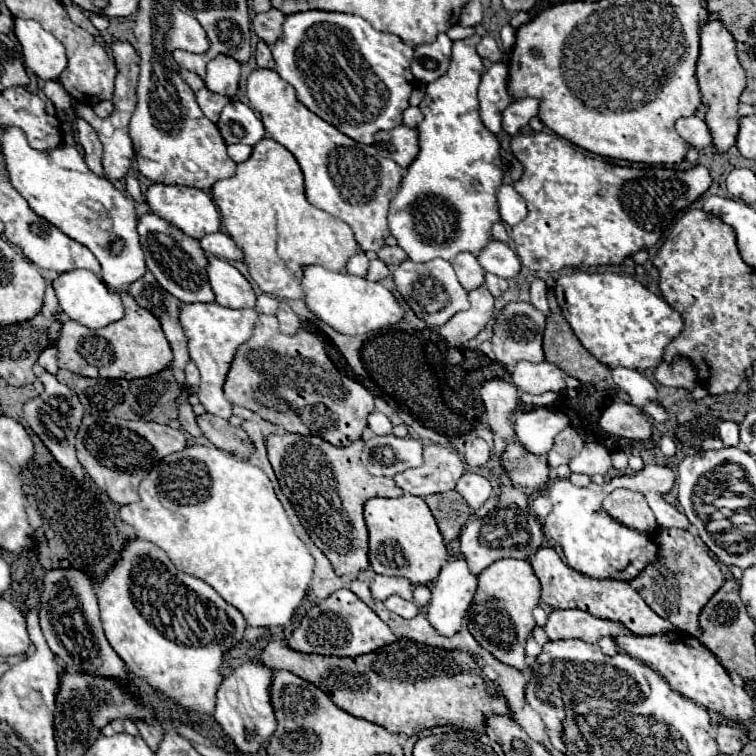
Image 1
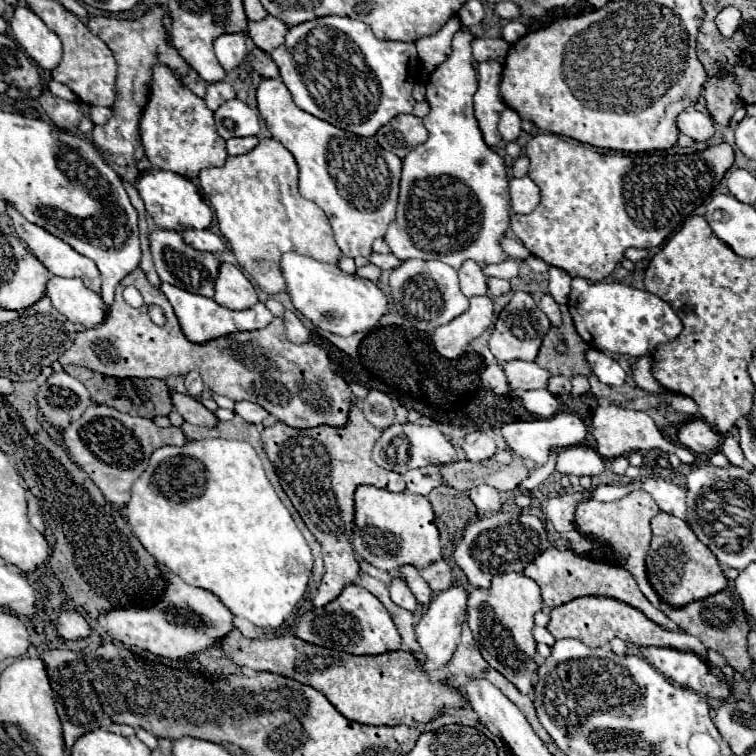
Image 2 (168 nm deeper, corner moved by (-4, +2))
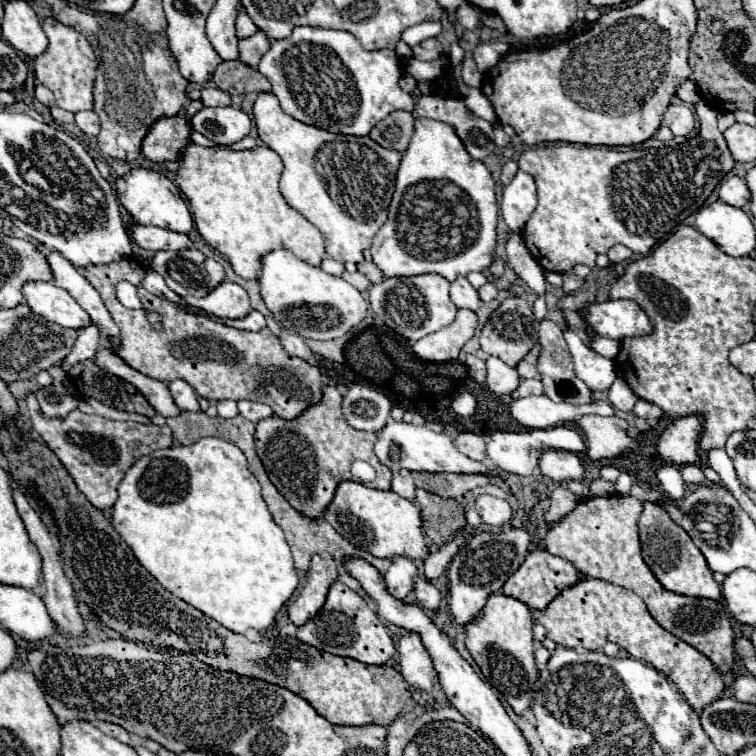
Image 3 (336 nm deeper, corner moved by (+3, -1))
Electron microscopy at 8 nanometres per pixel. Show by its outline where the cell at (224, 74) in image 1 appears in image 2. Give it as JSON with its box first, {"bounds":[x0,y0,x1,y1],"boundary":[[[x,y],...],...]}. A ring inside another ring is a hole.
{"bounds":[215,34,247,72],"boundary":[[[223,34],[215,40],[215,56],[225,72],[235,70],[247,56],[243,34]]]}

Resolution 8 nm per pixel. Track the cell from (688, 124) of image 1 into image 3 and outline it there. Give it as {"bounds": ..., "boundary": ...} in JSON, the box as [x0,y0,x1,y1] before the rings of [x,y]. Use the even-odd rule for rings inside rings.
{"bounds":[664,103,696,137],"boundary":[[[670,103],[670,107],[664,111],[664,123],[676,137],[686,137],[696,129],[696,115],[684,103]]]}

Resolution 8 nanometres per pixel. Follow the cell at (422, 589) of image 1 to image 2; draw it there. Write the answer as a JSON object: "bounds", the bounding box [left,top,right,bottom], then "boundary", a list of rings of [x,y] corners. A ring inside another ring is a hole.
{"bounds":[421,560,453,592],"boundary":[[[439,560],[427,568],[421,570],[421,576],[423,580],[429,584],[429,588],[433,592],[441,592],[445,588],[449,588],[453,584],[453,578],[451,578],[451,568],[445,560]]]}

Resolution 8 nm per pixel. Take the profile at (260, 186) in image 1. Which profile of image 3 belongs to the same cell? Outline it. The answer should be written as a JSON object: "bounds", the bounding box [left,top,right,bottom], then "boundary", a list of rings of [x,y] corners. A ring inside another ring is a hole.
{"bounds":[174,143,326,281],"boundary":[[[190,143],[182,153],[178,171],[174,175],[174,183],[180,187],[182,195],[188,199],[198,233],[204,237],[208,245],[212,245],[224,257],[228,257],[228,261],[232,263],[232,269],[240,277],[250,281],[258,279],[262,269],[260,259],[274,249],[286,249],[308,265],[320,265],[322,257],[326,255],[324,237],[320,235],[320,231],[310,221],[306,221],[300,213],[296,213],[280,195],[278,181],[280,181],[282,169],[284,169],[282,159],[266,145],[246,149],[246,151],[234,151],[228,147],[202,147],[202,145]]]}

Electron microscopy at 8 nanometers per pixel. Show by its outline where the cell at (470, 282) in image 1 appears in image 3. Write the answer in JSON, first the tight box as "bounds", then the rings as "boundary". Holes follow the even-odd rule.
{"bounds":[450,277,480,311],"boundary":[[[458,277],[452,285],[450,285],[450,299],[458,309],[470,309],[476,311],[480,305],[480,297],[478,291],[468,283],[466,277]]]}

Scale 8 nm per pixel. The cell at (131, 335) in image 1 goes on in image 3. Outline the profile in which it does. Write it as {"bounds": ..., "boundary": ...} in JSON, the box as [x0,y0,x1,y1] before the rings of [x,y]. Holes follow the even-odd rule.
{"bounds":[82,259,322,419],"boundary":[[[120,259],[114,263],[82,269],[82,275],[90,281],[94,289],[98,289],[106,309],[120,327],[122,345],[114,351],[130,367],[162,383],[170,383],[176,377],[184,379],[194,387],[194,391],[200,397],[208,401],[248,399],[266,403],[274,409],[274,415],[282,419],[296,419],[306,407],[322,399],[322,381],[318,367],[312,367],[304,359],[288,355],[280,345],[280,339],[274,337],[270,329],[264,327],[262,331],[256,333],[232,329],[212,319],[206,311],[198,307],[192,305],[182,307],[174,301],[150,295],[142,287],[144,273],[146,269],[136,259]],[[122,279],[138,285],[138,297],[142,301],[140,311],[126,309],[116,299],[114,287]],[[148,311],[156,311],[160,315],[162,319],[160,329],[152,329],[150,321],[146,319]]]}

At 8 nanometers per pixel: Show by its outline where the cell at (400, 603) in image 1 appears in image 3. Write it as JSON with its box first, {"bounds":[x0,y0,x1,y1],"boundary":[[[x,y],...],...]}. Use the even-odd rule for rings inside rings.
{"bounds":[386,557,418,599],"boundary":[[[394,557],[390,569],[386,571],[386,587],[390,595],[396,599],[404,599],[414,589],[414,577],[418,575],[418,567],[408,557]]]}

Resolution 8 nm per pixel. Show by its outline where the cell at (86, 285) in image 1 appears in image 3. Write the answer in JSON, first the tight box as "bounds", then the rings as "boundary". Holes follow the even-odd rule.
{"bounds":[22,281,90,329],"boundary":[[[30,281],[22,287],[22,295],[32,313],[44,317],[46,321],[70,329],[82,329],[90,325],[88,313],[76,303],[76,299],[50,281]]]}

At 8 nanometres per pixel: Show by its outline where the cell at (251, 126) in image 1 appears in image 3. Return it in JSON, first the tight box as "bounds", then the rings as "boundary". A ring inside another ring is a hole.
{"bounds":[192,107,250,145],"boundary":[[[202,107],[202,111],[192,115],[192,129],[220,145],[244,139],[250,127],[250,117],[234,107]]]}

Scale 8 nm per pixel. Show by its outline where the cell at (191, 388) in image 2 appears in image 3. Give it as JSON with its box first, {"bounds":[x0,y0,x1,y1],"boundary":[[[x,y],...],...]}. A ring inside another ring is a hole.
{"bounds":[168,379,198,411],"boundary":[[[176,379],[176,381],[170,381],[168,383],[168,389],[170,389],[170,395],[174,399],[174,403],[182,409],[182,411],[198,411],[198,397],[196,397],[196,391],[182,379]]]}

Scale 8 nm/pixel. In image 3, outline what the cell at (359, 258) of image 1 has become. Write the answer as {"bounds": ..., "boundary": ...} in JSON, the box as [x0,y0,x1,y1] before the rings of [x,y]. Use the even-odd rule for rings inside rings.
{"bounds":[320,257,344,275],"boundary":[[[326,257],[326,259],[320,263],[320,269],[326,271],[326,273],[330,273],[330,275],[342,275],[342,273],[344,273],[344,265],[338,263],[338,261],[334,261],[334,259],[330,259],[330,257]]]}

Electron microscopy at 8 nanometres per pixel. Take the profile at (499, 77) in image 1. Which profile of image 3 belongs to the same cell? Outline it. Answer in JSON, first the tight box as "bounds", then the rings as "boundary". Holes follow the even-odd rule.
{"bounds":[416,95,496,161],"boundary":[[[424,95],[416,103],[416,115],[438,119],[442,123],[450,123],[456,131],[456,135],[462,139],[466,151],[482,161],[488,157],[496,145],[494,145],[494,129],[488,121],[472,115],[462,99],[454,97],[440,97],[440,95]]]}

